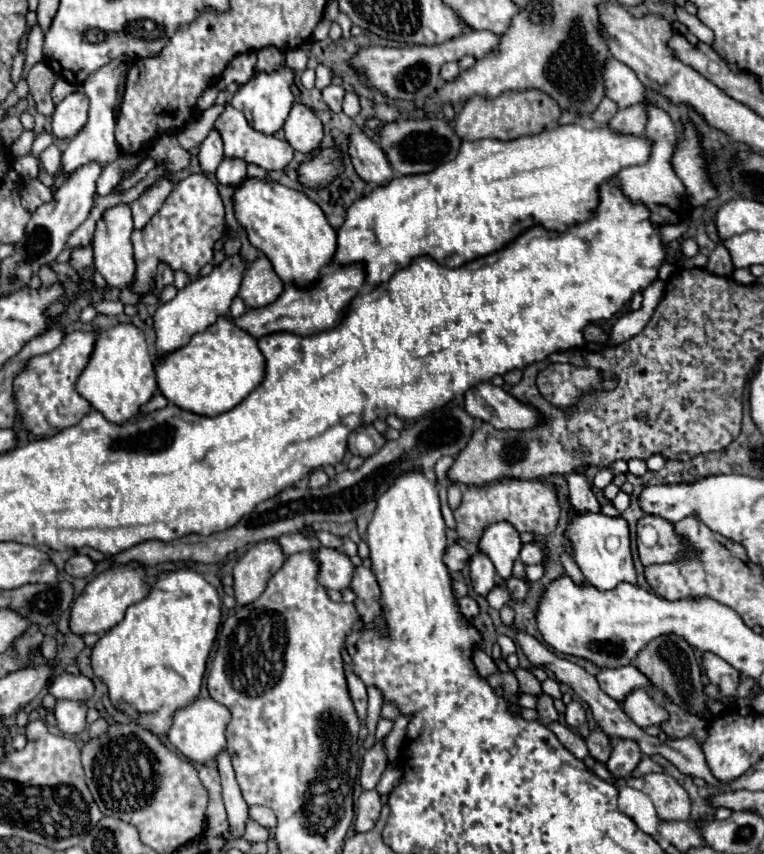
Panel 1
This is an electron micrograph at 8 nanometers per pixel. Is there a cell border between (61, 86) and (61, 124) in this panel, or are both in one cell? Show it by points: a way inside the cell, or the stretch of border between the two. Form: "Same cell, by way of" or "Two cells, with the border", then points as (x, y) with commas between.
Two cells, with the border (53, 106), (58, 105), (66, 96), (77, 92), (79, 89)

